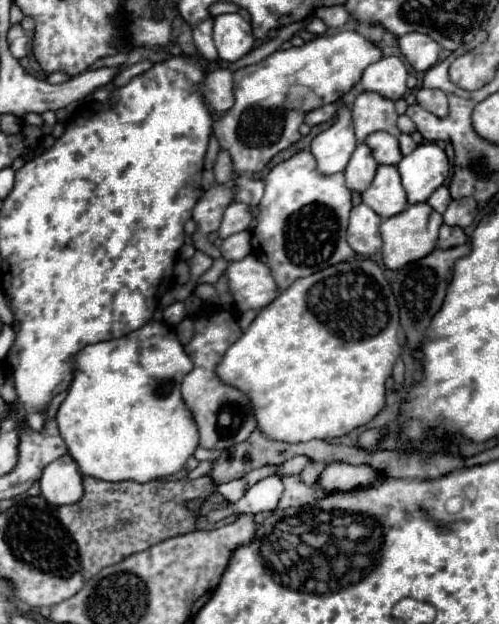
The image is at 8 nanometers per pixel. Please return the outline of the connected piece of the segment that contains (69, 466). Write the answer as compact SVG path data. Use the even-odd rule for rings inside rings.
M64 454L44 468L40 478L40 494L48 504L66 506L82 498L82 474L70 454Z

